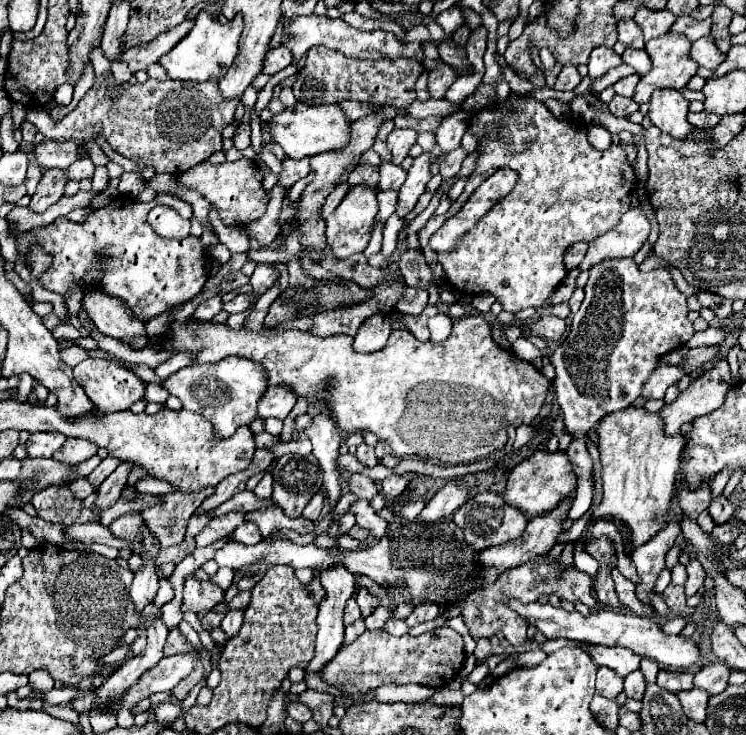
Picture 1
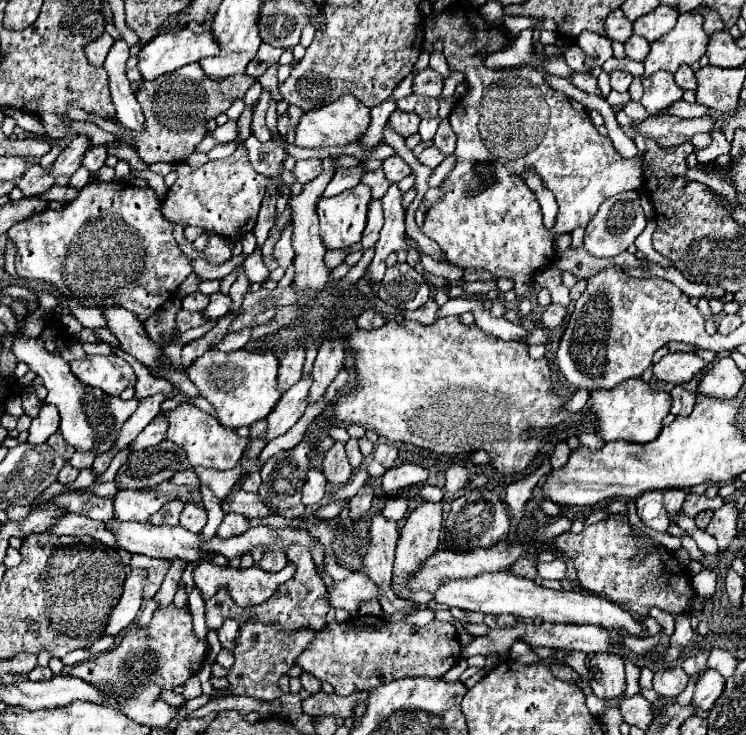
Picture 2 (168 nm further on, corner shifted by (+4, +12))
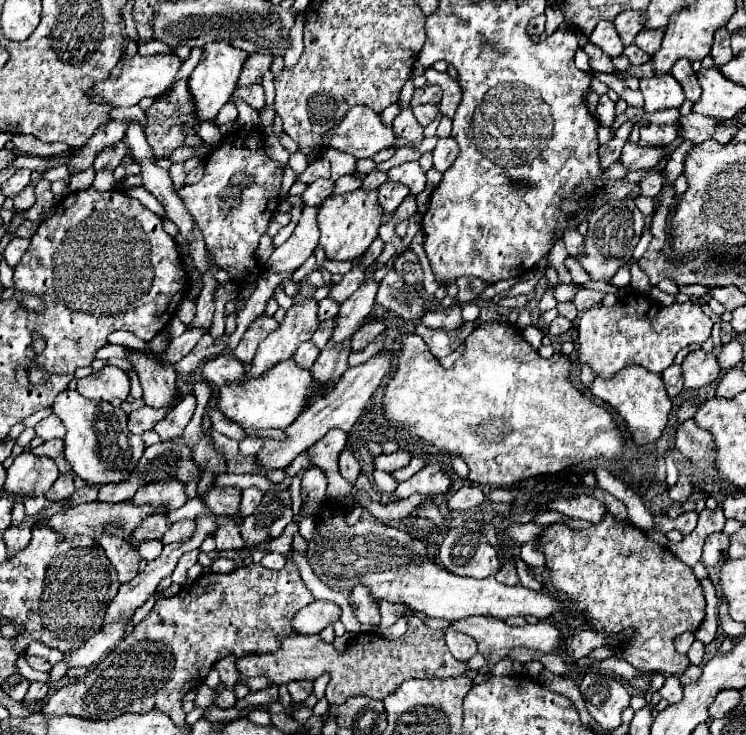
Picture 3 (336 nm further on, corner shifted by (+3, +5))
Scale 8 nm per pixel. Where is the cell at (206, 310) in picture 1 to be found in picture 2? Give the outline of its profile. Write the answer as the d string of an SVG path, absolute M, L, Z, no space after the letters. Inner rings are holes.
M194 292L194 294L188 294L182 300L182 308L190 310L190 312L196 312L196 310L200 312L200 310L204 310L208 306L208 302L210 302L210 296L206 296L202 292Z

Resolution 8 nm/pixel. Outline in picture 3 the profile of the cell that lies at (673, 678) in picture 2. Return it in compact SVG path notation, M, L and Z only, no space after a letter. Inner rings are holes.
M667 677L665 683L663 683L663 687L659 689L659 693L661 693L661 697L663 697L665 701L669 701L669 703L681 701L683 685L679 683L679 677Z

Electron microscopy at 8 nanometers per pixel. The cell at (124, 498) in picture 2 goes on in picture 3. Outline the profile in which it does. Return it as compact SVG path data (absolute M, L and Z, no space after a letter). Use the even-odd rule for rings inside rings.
M163 479L163 481L153 481L145 487L141 487L135 497L133 503L135 505L153 505L159 507L161 503L167 503L167 509L179 509L181 505L185 505L185 485L179 479Z

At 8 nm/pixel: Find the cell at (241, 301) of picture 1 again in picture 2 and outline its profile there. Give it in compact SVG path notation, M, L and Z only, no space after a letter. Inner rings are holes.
M216 292L210 296L210 304L204 308L204 316L208 320L214 320L214 318L222 318L224 314L228 314L232 308L232 298L230 294L222 294L222 292Z

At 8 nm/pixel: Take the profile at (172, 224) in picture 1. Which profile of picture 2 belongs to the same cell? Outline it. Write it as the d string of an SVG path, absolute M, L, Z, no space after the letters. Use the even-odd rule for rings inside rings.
M240 144L230 158L206 162L200 168L186 168L186 164L176 164L176 174L178 178L170 186L160 206L160 212L168 222L180 226L200 226L226 238L242 236L254 228L266 190L266 176L252 168L244 144Z

